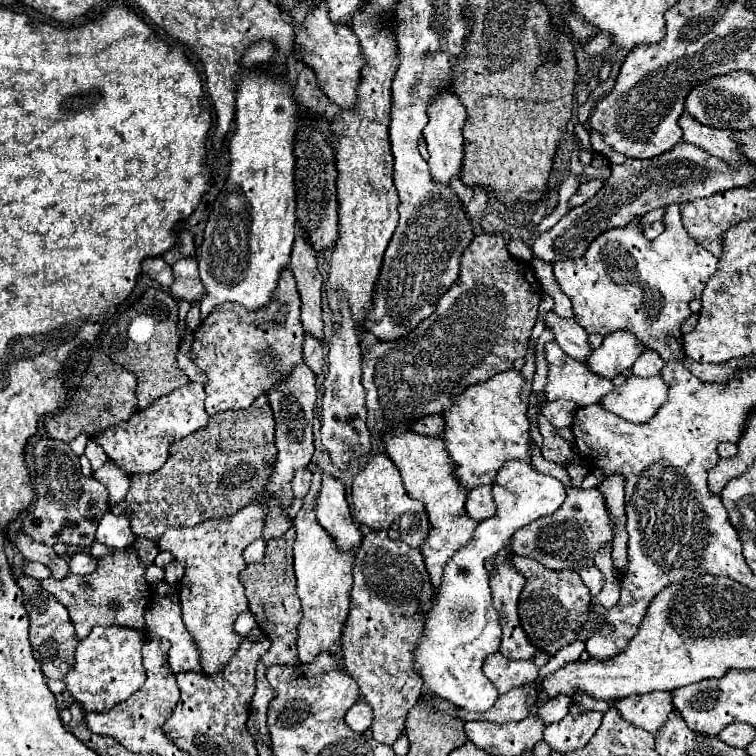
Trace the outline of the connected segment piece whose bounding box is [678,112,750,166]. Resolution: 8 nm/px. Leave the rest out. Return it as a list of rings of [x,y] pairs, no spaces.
[[[686,112],[678,120],[684,136],[684,142],[690,142],[694,146],[700,146],[708,154],[724,160],[730,166],[740,166],[740,164],[750,164],[750,160],[744,156],[740,144],[734,140],[732,130],[718,130],[718,128],[708,128],[692,120]]]

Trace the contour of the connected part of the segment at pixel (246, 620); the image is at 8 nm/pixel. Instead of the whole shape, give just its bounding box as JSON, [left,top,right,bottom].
[236,610,256,636]

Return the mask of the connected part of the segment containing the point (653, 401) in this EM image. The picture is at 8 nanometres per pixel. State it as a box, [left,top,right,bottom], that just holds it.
[600,376,668,422]

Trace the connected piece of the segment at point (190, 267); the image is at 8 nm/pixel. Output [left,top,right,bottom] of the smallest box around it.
[170,258,204,302]

